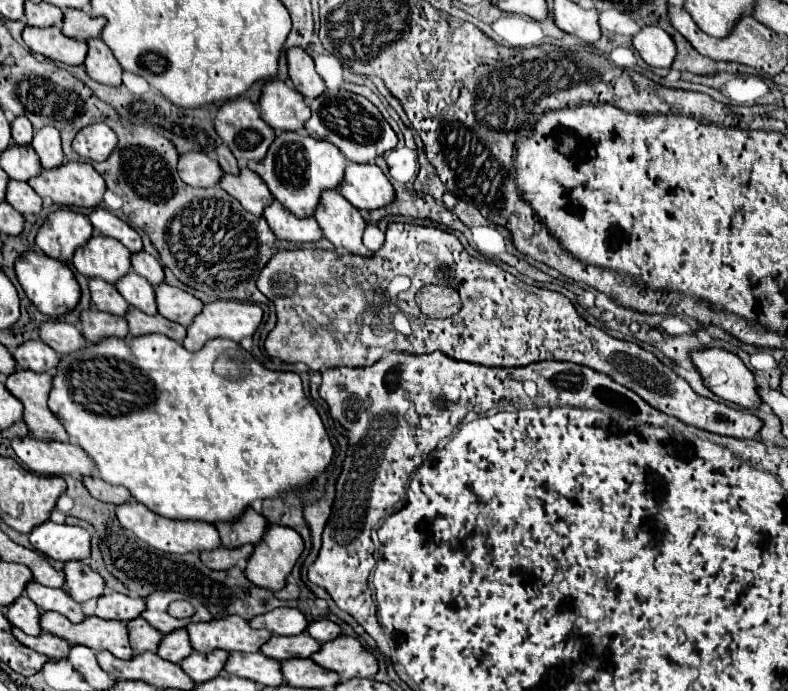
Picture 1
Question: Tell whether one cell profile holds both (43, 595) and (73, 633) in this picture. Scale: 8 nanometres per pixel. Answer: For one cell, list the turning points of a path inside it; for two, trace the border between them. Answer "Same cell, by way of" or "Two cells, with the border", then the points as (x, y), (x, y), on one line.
Two cells, with the border (41, 610), (55, 611), (64, 614), (65, 616), (67, 616), (67, 618), (69, 618), (69, 620), (72, 620), (74, 623), (82, 622), (86, 616)

